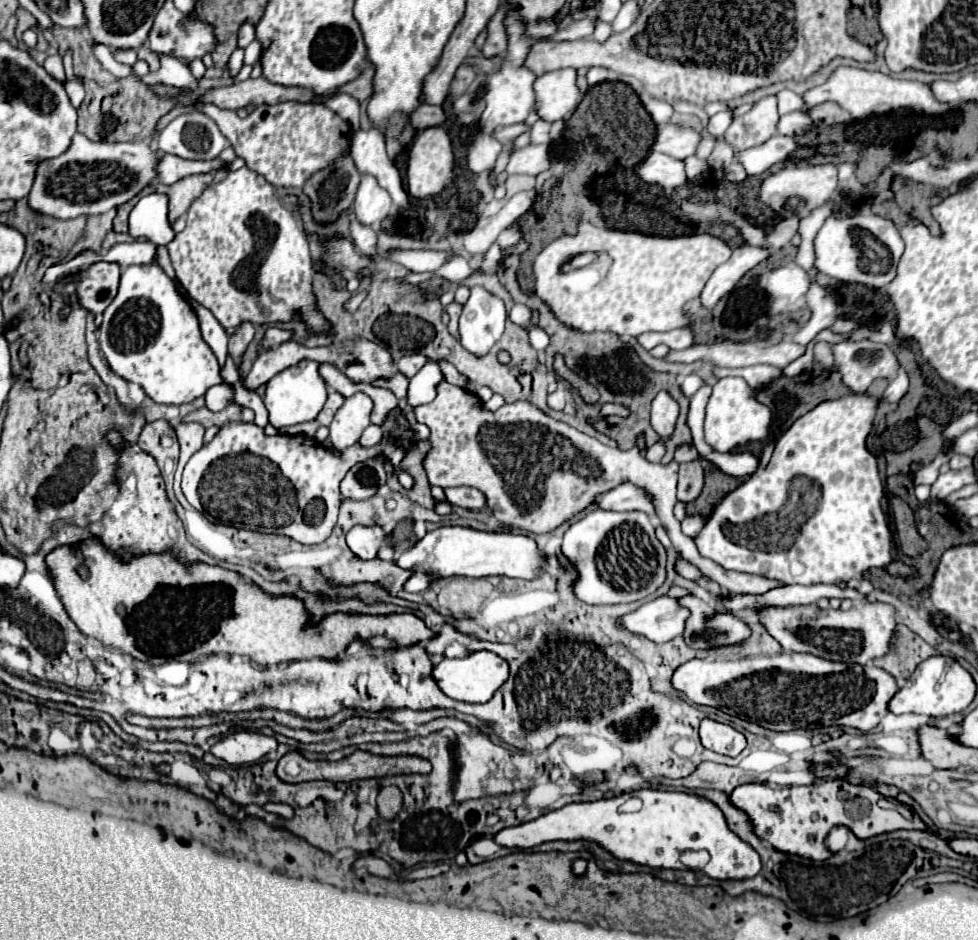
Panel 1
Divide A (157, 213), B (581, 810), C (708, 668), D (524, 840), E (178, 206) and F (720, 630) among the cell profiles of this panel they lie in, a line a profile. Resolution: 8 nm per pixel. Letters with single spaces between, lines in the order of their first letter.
A
B D
C
E
F

